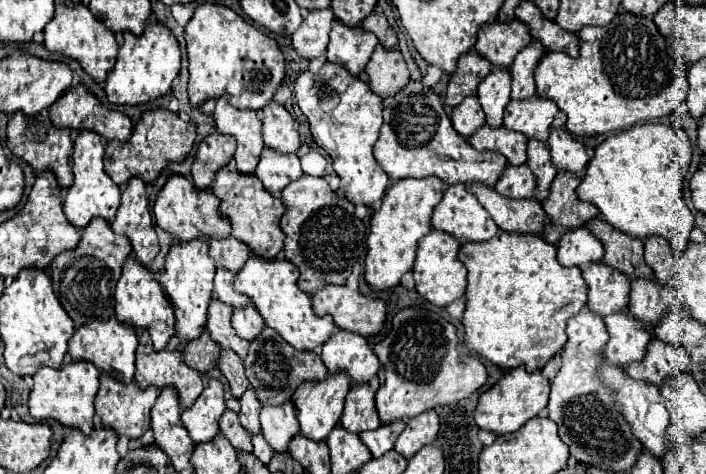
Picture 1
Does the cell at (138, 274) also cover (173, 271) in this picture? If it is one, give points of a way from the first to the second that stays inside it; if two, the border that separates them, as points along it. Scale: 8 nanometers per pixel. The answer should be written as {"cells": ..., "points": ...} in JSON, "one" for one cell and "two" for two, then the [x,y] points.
{"cells":"two","points":[[158,275],[158,281],[174,310],[175,334]]}

